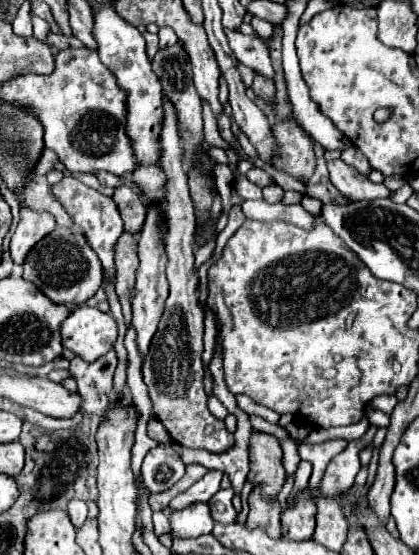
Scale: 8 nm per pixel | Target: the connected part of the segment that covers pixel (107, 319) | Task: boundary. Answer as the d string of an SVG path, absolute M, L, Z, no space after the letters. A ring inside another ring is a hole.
M87 305L71 311L71 315L61 323L59 331L63 347L71 349L85 361L95 361L105 355L117 339L113 315Z

